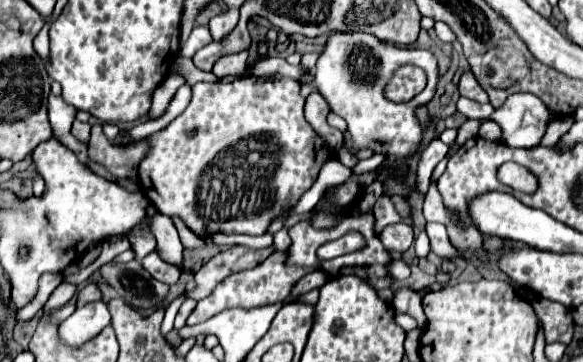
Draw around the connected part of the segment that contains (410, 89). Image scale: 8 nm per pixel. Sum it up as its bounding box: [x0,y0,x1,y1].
[385,65,427,101]

